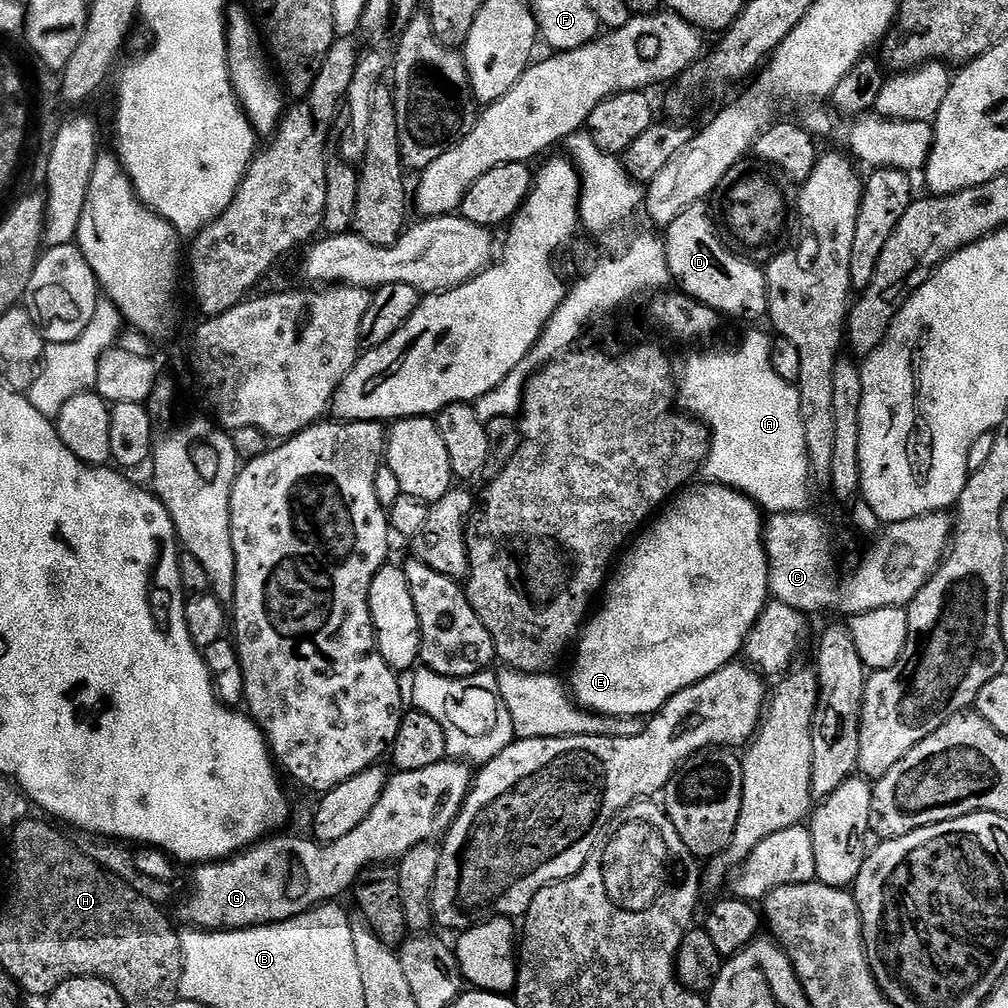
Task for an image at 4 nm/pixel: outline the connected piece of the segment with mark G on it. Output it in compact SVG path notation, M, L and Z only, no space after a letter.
M445 758L434 766L426 766L426 770L397 771L389 775L386 790L382 790L382 798L378 798L378 803L374 810L370 810L366 822L358 822L356 829L350 830L346 838L338 838L338 842L322 844L312 838L303 840L300 836L276 834L226 860L199 865L193 871L196 873L192 876L188 901L180 908L180 916L185 920L183 923L200 930L260 928L263 924L281 924L283 920L310 912L319 905L339 901L343 892L353 891L360 875L369 868L399 862L407 852L420 844L443 841L462 810L473 779L473 769L467 763L451 758Z

